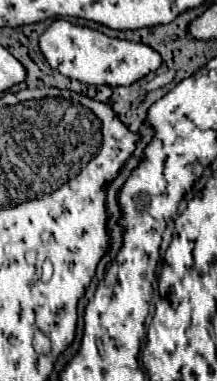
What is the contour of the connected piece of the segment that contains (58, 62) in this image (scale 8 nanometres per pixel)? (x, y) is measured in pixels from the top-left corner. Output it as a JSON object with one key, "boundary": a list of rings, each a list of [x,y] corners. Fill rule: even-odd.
{"boundary":[[[56,20],[38,38],[44,58],[56,70],[68,78],[76,78],[84,84],[106,84],[106,86],[130,86],[142,76],[154,72],[160,66],[160,54],[146,44],[136,44],[120,38],[110,38],[98,30],[74,26],[66,20]]]}

